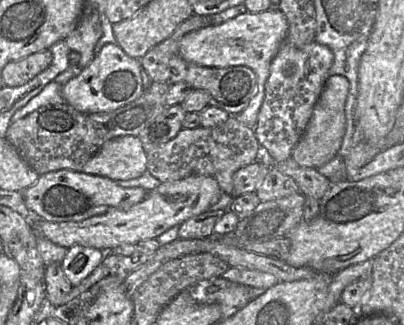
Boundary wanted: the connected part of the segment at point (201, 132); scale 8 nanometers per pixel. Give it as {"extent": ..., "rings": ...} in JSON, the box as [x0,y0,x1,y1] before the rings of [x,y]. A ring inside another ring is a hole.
{"extent":[146,115,262,193],"rings":[[[235,115],[215,127],[199,126],[182,128],[177,135],[164,144],[146,151],[147,170],[160,182],[181,180],[190,176],[214,177],[223,193],[233,191],[233,175],[240,168],[259,161],[262,147],[253,129],[238,121]]]}

